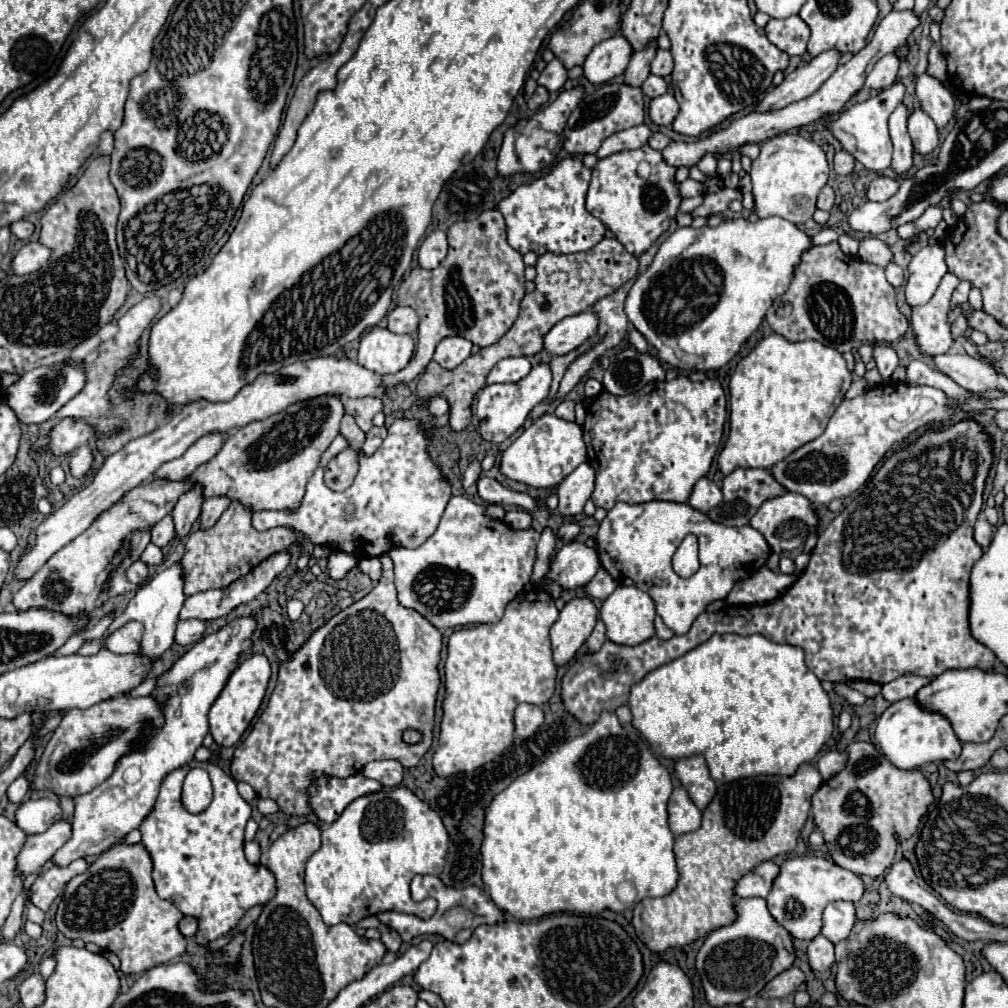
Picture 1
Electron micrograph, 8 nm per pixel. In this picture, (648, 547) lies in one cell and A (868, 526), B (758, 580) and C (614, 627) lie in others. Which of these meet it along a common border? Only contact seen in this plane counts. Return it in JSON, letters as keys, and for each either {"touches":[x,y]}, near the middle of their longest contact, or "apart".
{"A":{"touches":[690,626]},"B":{"touches":[742,579]},"C":{"touches":[644,591]}}

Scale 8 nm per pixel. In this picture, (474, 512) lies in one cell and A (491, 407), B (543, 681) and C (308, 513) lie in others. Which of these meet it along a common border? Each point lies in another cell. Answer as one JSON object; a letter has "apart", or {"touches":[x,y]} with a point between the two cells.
{"A":"apart","B":{"touches":[493,622]},"C":{"touches":[428,536]}}

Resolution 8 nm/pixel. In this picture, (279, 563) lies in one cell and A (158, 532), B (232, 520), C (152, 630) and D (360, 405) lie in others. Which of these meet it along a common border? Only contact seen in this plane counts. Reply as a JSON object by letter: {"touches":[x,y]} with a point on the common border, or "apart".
{"A":"apart","B":{"touches":[239,577]},"C":{"touches":[180,609]},"D":"apart"}

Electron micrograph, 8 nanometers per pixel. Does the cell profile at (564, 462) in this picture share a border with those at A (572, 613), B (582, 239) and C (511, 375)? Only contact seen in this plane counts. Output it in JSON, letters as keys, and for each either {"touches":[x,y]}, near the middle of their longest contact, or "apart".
{"A":"apart","B":"apart","C":"apart"}

